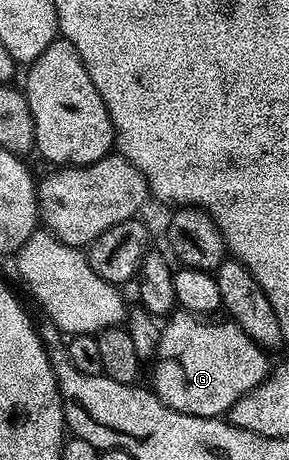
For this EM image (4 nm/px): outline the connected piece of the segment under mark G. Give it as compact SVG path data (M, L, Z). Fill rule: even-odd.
M176 312L161 325L150 390L171 410L203 418L227 415L239 398L267 376L269 355L235 322L223 321L212 323L195 314Z

